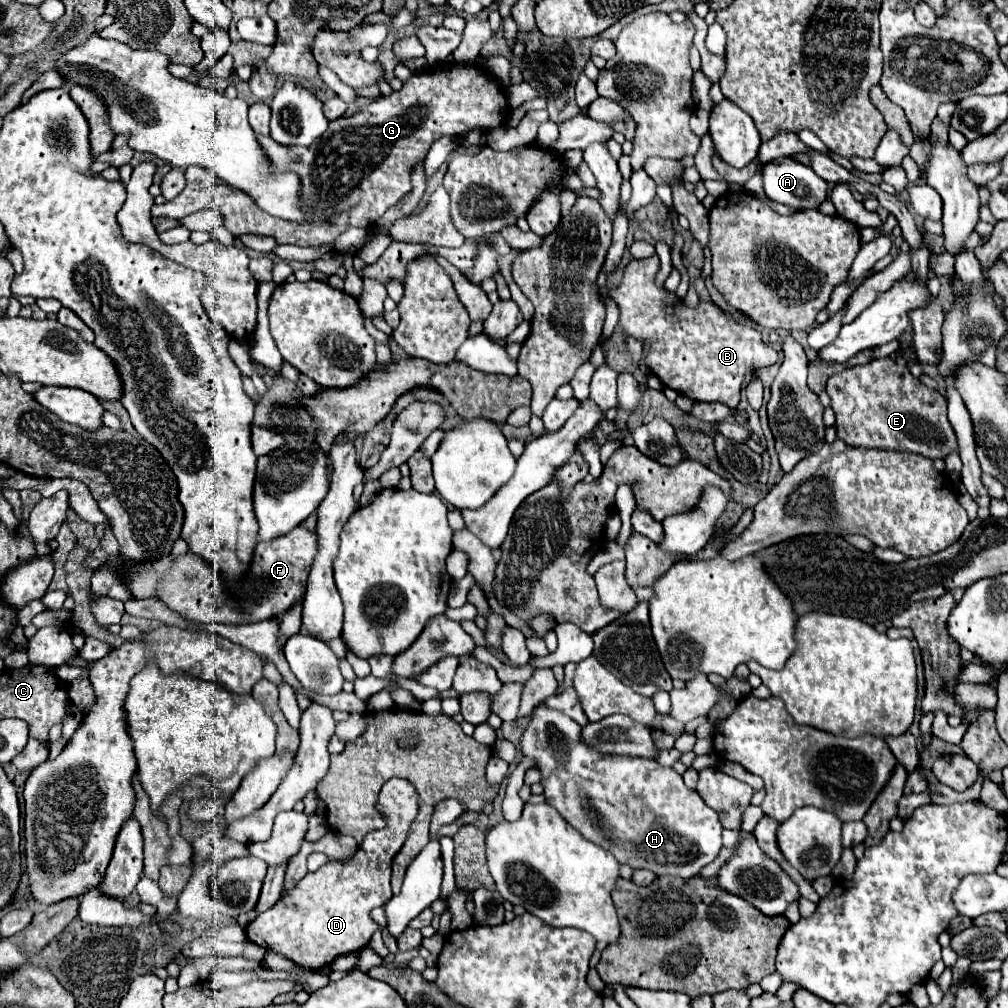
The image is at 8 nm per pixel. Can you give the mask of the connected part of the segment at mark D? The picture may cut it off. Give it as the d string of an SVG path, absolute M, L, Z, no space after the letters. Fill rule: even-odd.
M390 779L382 789L380 799L386 799L388 825L366 833L352 857L330 859L330 863L322 865L318 871L308 873L272 909L260 913L246 927L246 935L252 943L310 969L328 967L338 955L354 953L368 945L372 933L380 927L370 917L370 911L384 907L392 897L392 859L404 845L410 821L418 813L418 793L404 779Z

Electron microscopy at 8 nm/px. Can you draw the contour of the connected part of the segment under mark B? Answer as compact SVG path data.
M658 255L636 259L626 267L622 285L616 291L608 291L620 307L622 329L626 335L650 343L646 365L666 387L690 397L692 401L724 403L734 409L740 401L740 387L746 369L770 367L776 363L778 353L764 345L762 335L756 329L736 323L712 303L700 301L698 307L690 309L676 293L658 289L654 285L658 267Z

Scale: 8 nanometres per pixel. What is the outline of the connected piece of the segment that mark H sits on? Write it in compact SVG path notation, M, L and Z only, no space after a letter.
M540 703L532 715L526 731L520 739L520 751L524 757L534 761L540 771L546 803L552 805L564 821L578 829L588 841L610 851L620 865L630 865L632 869L648 869L660 875L676 875L680 879L690 879L698 871L712 863L722 849L722 823L718 813L710 809L702 797L688 789L672 767L662 767L654 759L644 757L622 757L604 755L582 741L582 727L566 717L564 713Z

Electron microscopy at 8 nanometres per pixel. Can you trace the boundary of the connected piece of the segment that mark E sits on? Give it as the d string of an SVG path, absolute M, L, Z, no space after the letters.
M876 359L868 365L858 365L852 369L846 369L840 375L832 375L826 385L826 393L832 399L832 409L836 415L836 433L838 439L842 439L850 447L862 447L862 449L896 449L896 451L908 451L908 453L922 453L930 459L946 459L950 453L958 451L954 429L946 417L946 401L944 395L936 389L930 389L920 383L920 379L914 379L908 371L908 367L896 365L892 359Z

